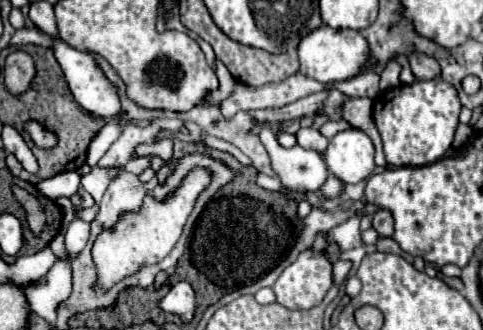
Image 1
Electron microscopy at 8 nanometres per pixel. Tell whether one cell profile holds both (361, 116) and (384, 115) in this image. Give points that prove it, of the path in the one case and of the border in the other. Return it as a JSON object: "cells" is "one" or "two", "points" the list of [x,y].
{"cells":"two","points":[[373,99],[372,115],[375,126],[381,135],[383,152],[385,153],[385,160],[388,165]]}

